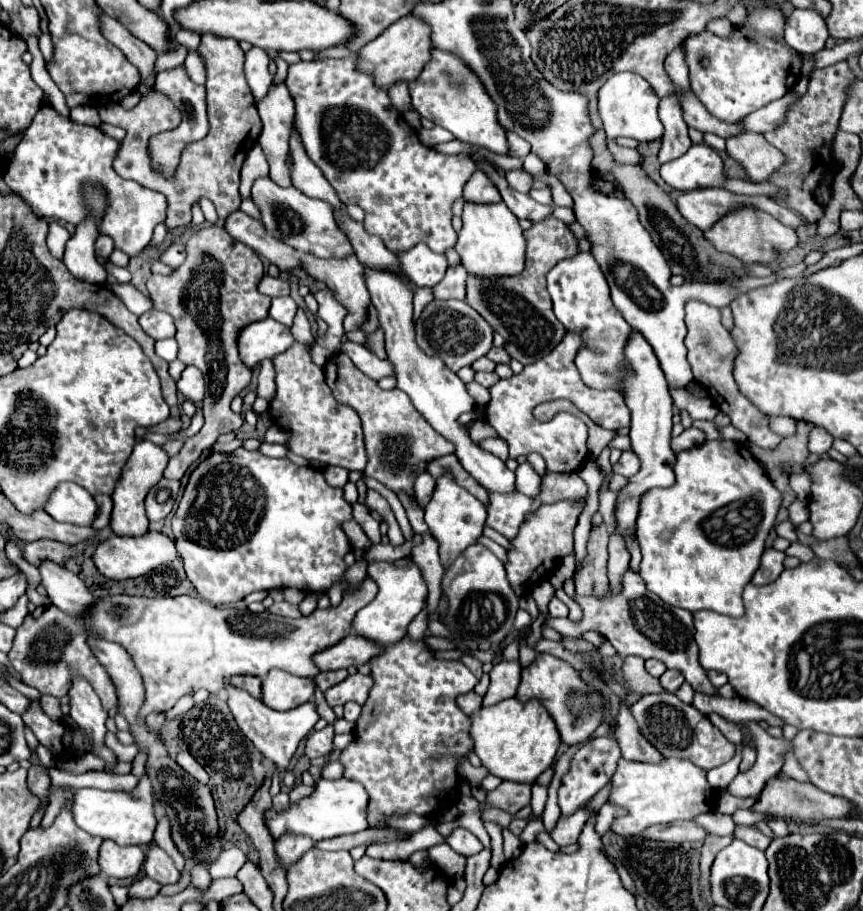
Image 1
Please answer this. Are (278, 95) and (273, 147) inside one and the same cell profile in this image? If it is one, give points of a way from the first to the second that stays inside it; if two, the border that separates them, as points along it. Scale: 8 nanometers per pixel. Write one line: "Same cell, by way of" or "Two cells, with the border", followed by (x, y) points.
Same cell, by way of (275, 121)

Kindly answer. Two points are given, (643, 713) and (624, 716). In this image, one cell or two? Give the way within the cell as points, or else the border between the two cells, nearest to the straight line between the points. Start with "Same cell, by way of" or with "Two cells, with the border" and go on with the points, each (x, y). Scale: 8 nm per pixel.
Two cells, with the border (629, 708), (630, 713), (632, 713), (634, 719), (636, 720), (636, 723), (638, 724), (640, 733), (665, 758)

